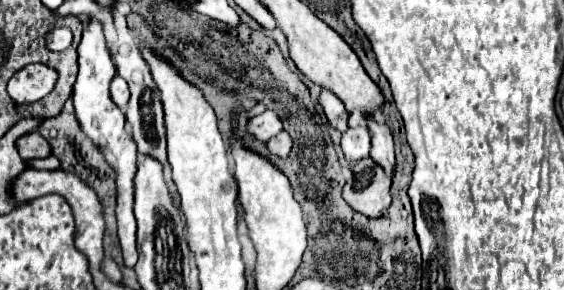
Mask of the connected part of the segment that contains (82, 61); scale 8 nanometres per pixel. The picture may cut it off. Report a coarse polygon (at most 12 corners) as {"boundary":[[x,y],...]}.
{"boundary":[[90,16],[78,46],[74,108],[116,170],[118,236],[136,266],[136,142],[110,98],[116,64]]}

